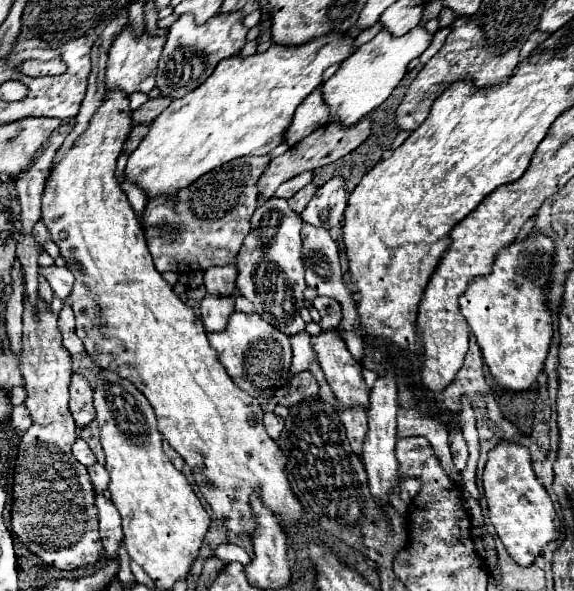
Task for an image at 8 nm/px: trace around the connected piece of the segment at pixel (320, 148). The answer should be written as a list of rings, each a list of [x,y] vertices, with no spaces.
[[[369,117],[359,121],[355,127],[343,127],[341,123],[327,123],[325,127],[313,131],[311,135],[307,135],[307,139],[301,139],[297,145],[293,145],[287,153],[283,153],[281,157],[271,159],[269,167],[263,171],[263,175],[259,177],[259,197],[261,199],[271,199],[277,191],[277,187],[285,181],[289,181],[291,177],[303,173],[303,171],[313,171],[317,167],[325,167],[341,157],[345,157],[347,153],[351,153],[353,149],[357,149],[371,133],[371,121]]]

